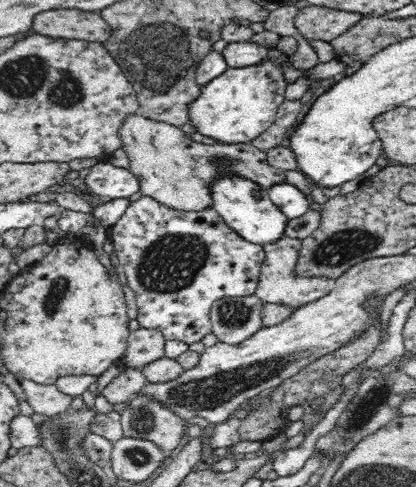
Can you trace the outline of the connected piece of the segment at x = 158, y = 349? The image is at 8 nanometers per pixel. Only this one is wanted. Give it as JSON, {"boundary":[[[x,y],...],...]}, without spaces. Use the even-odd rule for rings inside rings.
{"boundary":[[[138,328],[129,332],[125,351],[126,365],[133,368],[144,368],[146,364],[154,362],[157,358],[164,357],[164,336],[155,329]]]}

